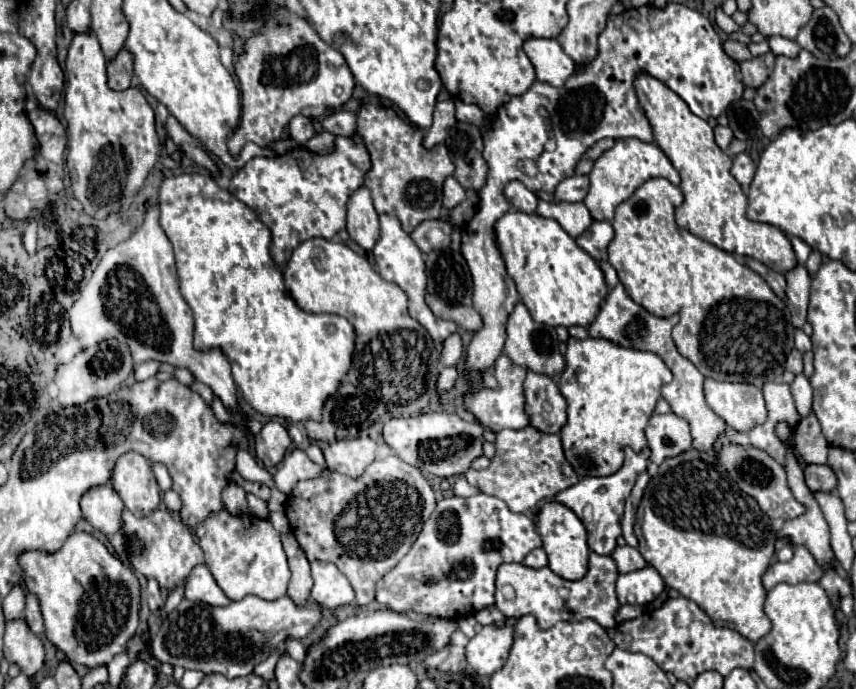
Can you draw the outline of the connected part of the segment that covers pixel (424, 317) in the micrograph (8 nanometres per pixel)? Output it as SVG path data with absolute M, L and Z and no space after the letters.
M380 215L380 239L378 243L374 245L372 249L374 253L374 261L376 261L376 267L378 267L378 273L386 279L386 281L392 281L396 285L400 285L406 295L408 295L408 311L410 315L422 323L422 327L426 327L426 331L430 333L430 337L434 339L434 343L444 343L450 335L454 333L460 333L460 327L454 323L454 321L444 321L444 319L438 319L430 307L426 305L424 297L426 297L426 271L424 271L424 257L422 257L422 251L414 245L414 241L410 239L410 235L402 229L400 221L396 217L390 217L390 215Z

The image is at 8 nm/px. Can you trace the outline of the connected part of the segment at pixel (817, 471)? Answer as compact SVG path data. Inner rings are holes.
M808 465L804 475L810 491L834 491L838 485L838 479L828 465Z

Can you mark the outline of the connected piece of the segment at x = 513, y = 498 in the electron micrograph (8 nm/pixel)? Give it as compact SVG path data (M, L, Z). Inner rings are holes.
M524 427L518 431L502 429L496 433L494 445L496 455L490 461L490 467L484 471L468 469L464 477L482 493L506 501L506 505L514 513L530 513L542 499L550 499L558 491L564 491L578 483L578 475L566 461L558 435L546 435L536 431L534 427Z

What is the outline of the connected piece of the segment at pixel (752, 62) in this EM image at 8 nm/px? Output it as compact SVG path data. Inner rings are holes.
M768 51L766 55L760 55L760 57L752 57L752 59L746 59L740 63L740 71L742 71L742 83L746 87L760 87L770 71L774 69L774 59L776 55L772 51Z

